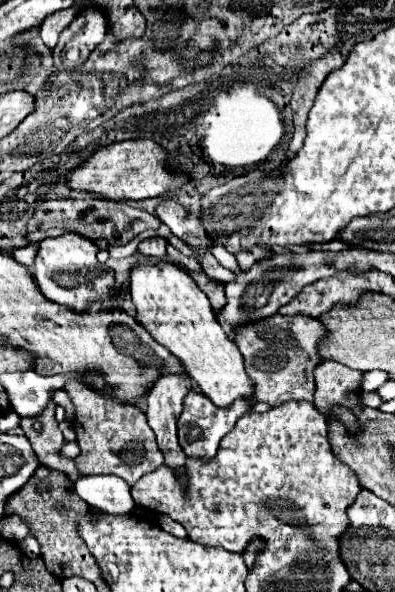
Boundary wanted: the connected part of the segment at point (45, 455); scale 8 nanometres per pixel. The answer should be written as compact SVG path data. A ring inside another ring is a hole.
M51 402L49 408L45 408L45 412L41 412L41 416L37 416L37 422L41 424L41 430L35 430L33 422L27 422L25 436L29 436L33 450L37 450L37 458L41 460L41 464L47 468L57 468L59 472L65 472L71 480L77 480L79 472L75 468L75 462L59 458L59 448L65 442L65 438L63 438L61 430L57 428L55 402Z

